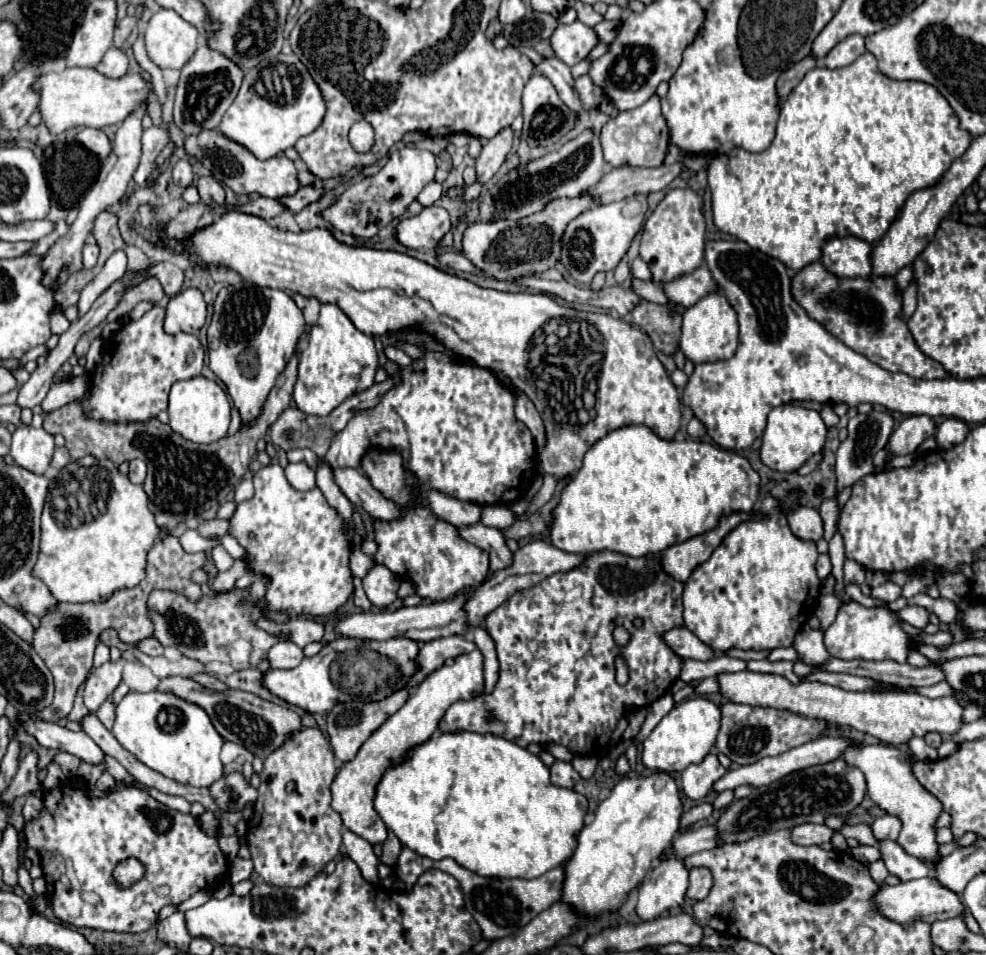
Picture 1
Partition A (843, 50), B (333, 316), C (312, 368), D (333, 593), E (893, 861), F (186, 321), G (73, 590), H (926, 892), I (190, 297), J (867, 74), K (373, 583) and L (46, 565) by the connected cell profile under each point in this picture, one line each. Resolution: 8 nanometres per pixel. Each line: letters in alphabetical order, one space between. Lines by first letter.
A
B C
D
E
F I
G L
H
J
K

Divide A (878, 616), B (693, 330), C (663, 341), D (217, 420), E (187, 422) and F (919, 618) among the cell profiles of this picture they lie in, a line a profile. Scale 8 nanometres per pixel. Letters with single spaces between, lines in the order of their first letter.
A
B
C
D E
F

